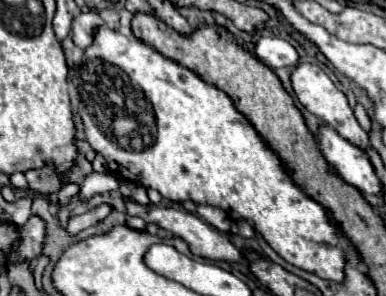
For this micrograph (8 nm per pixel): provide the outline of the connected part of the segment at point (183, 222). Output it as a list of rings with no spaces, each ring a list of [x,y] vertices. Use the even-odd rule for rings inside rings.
[[[124,198],[124,206],[126,206],[130,216],[138,216],[148,224],[156,224],[156,226],[160,226],[164,230],[170,230],[174,236],[184,238],[190,244],[192,254],[196,254],[196,256],[204,256],[204,258],[210,258],[210,260],[226,260],[226,262],[244,260],[244,256],[240,256],[240,250],[230,240],[226,240],[224,234],[220,234],[214,226],[210,226],[208,222],[198,218],[196,214],[190,214],[186,210],[178,210],[178,208],[172,208],[172,206],[160,206],[160,204],[144,206],[144,204],[138,204],[132,198]]]

